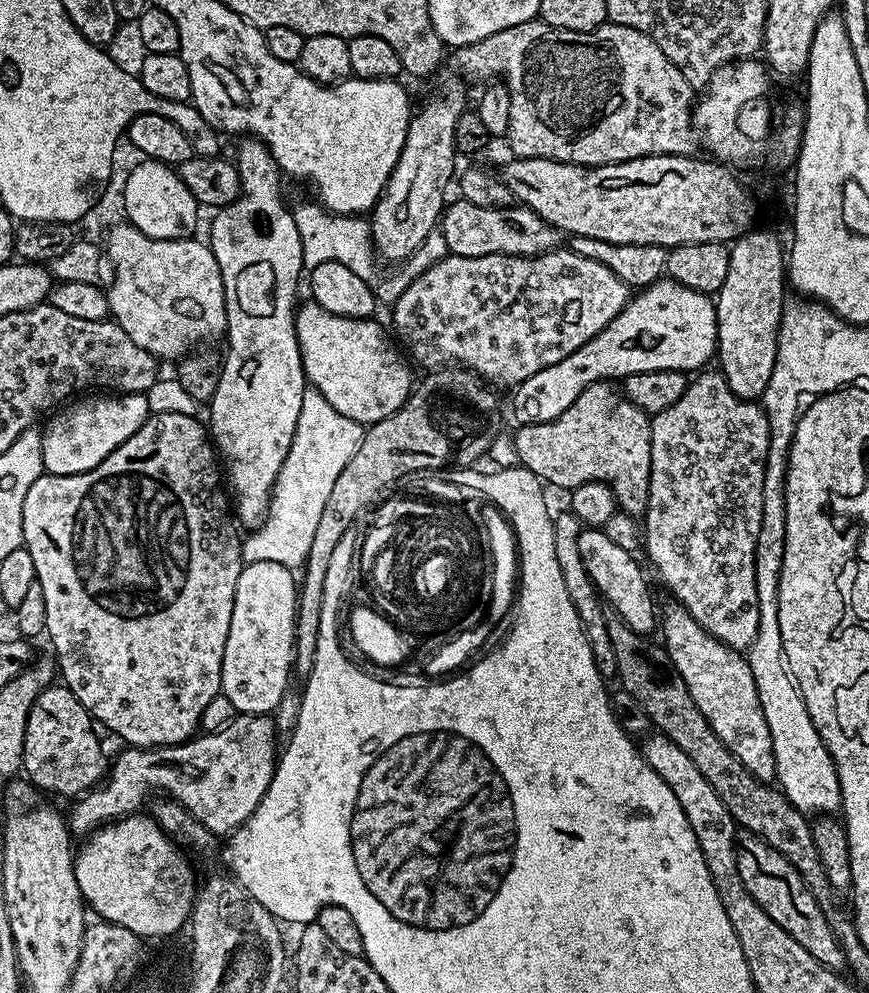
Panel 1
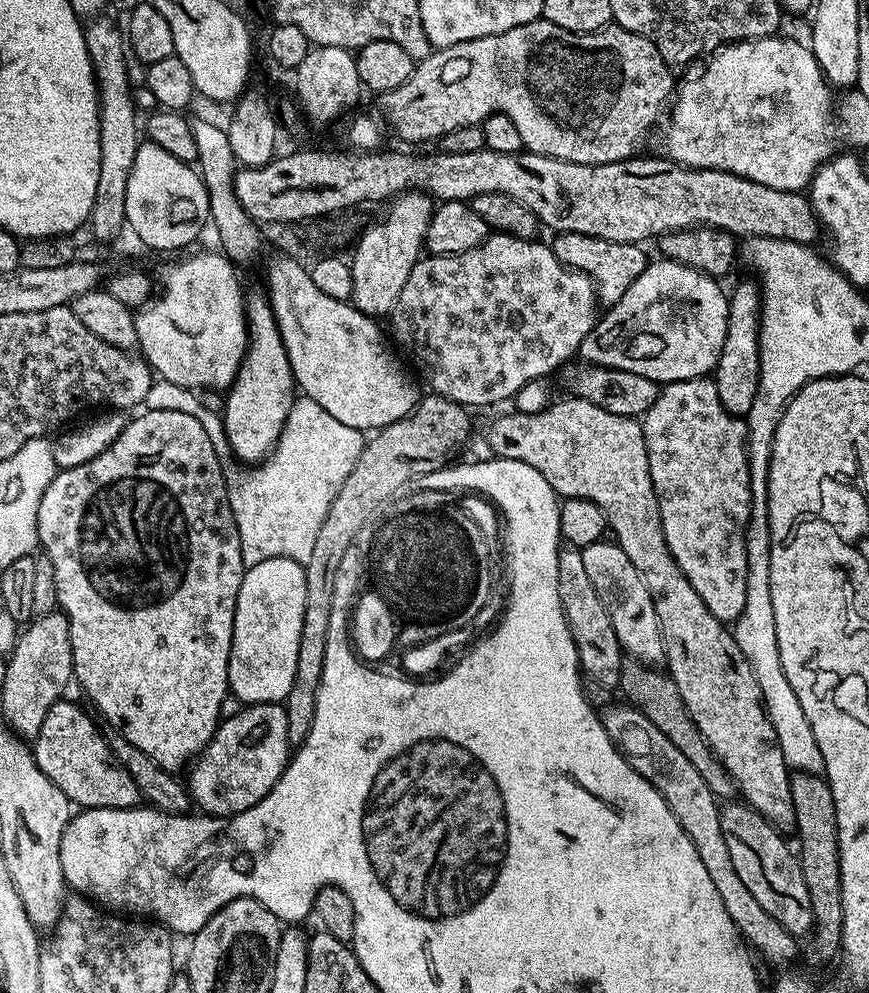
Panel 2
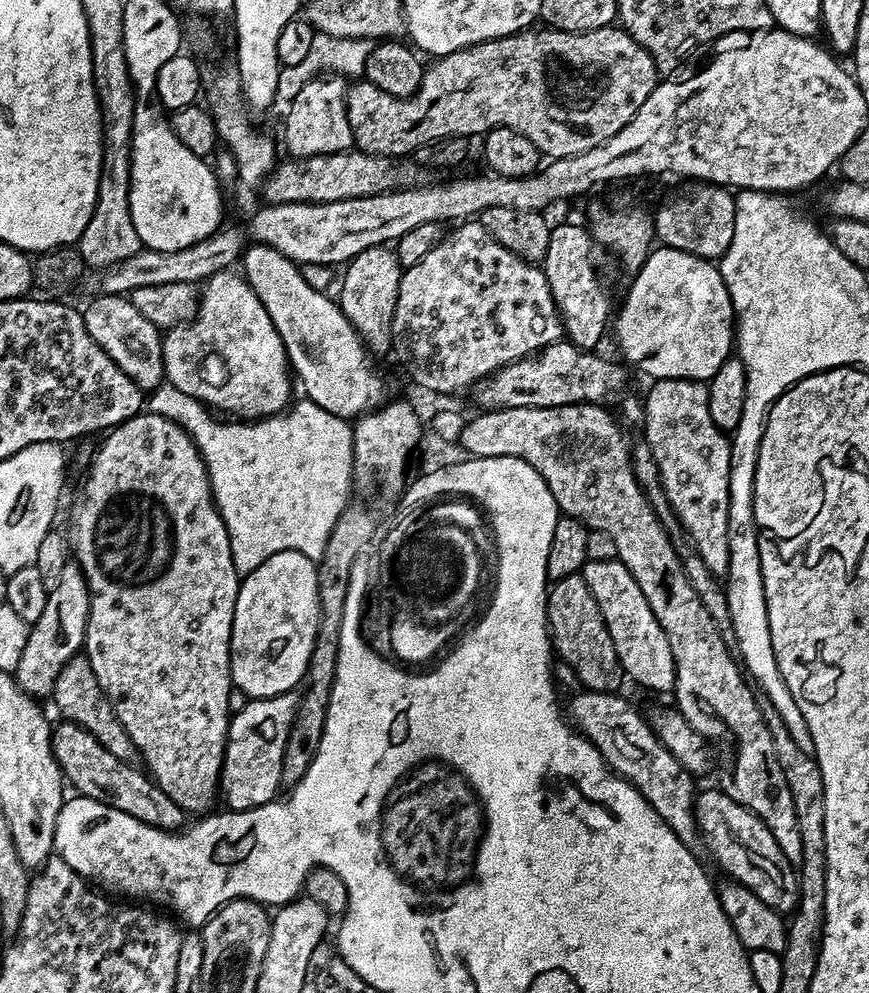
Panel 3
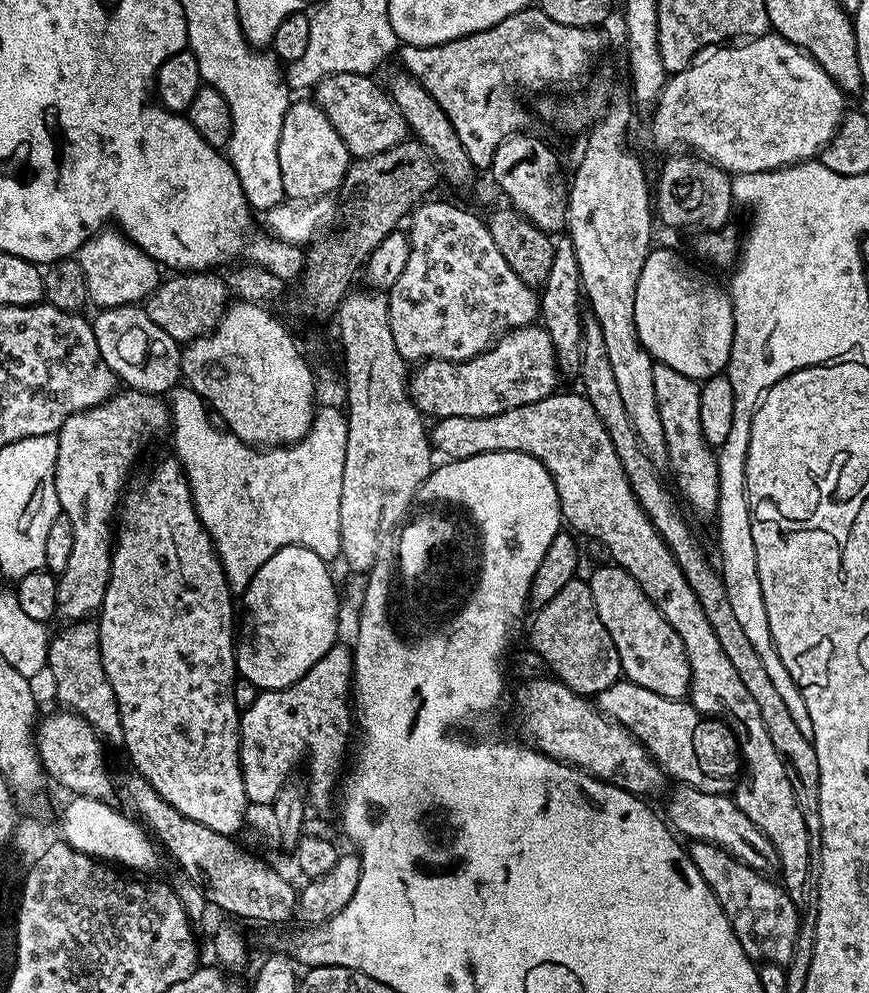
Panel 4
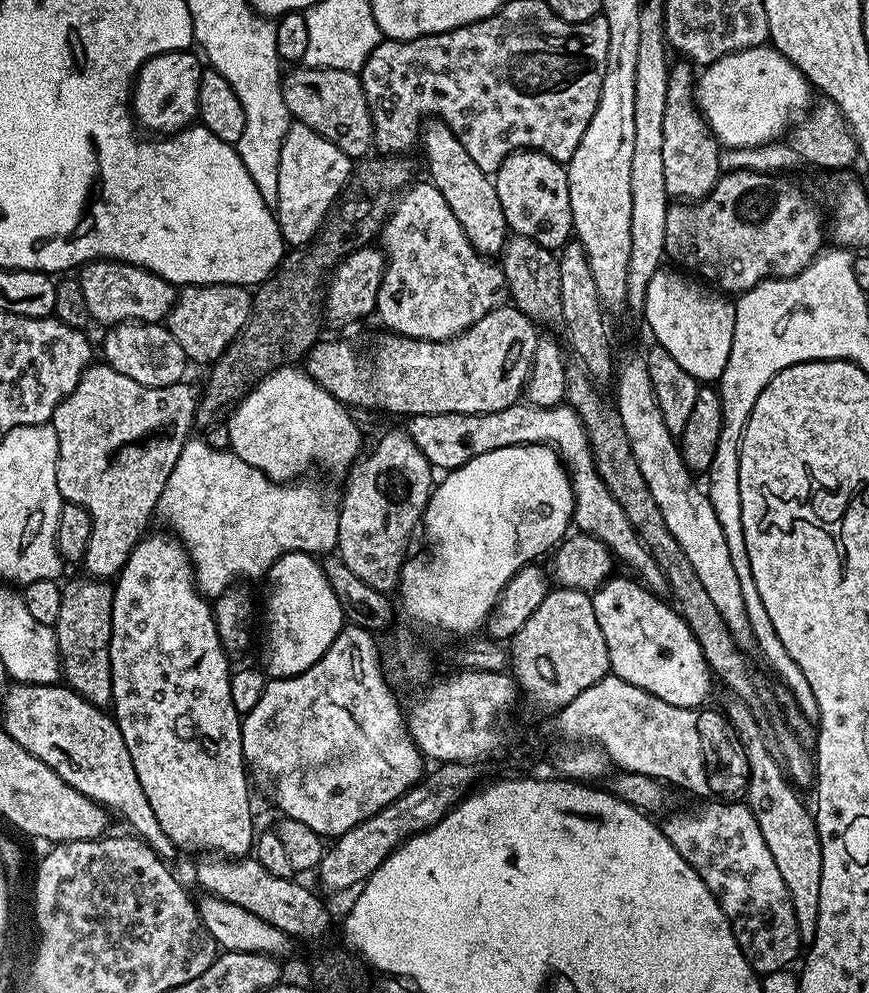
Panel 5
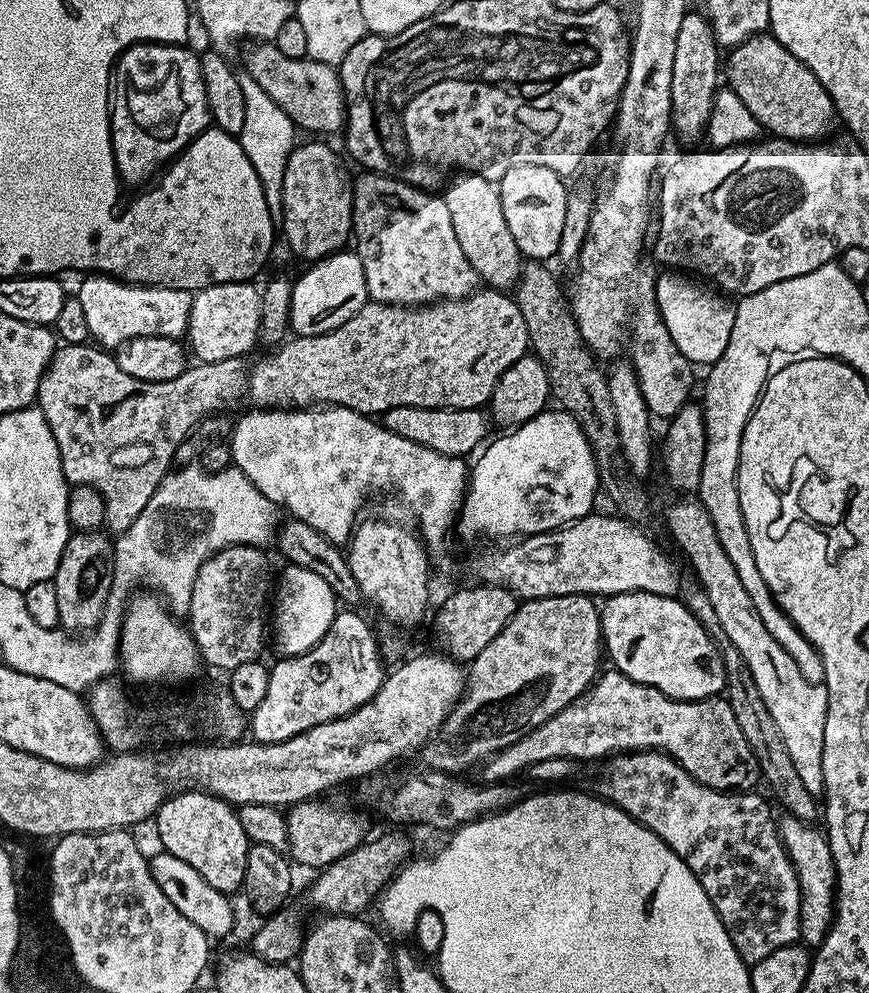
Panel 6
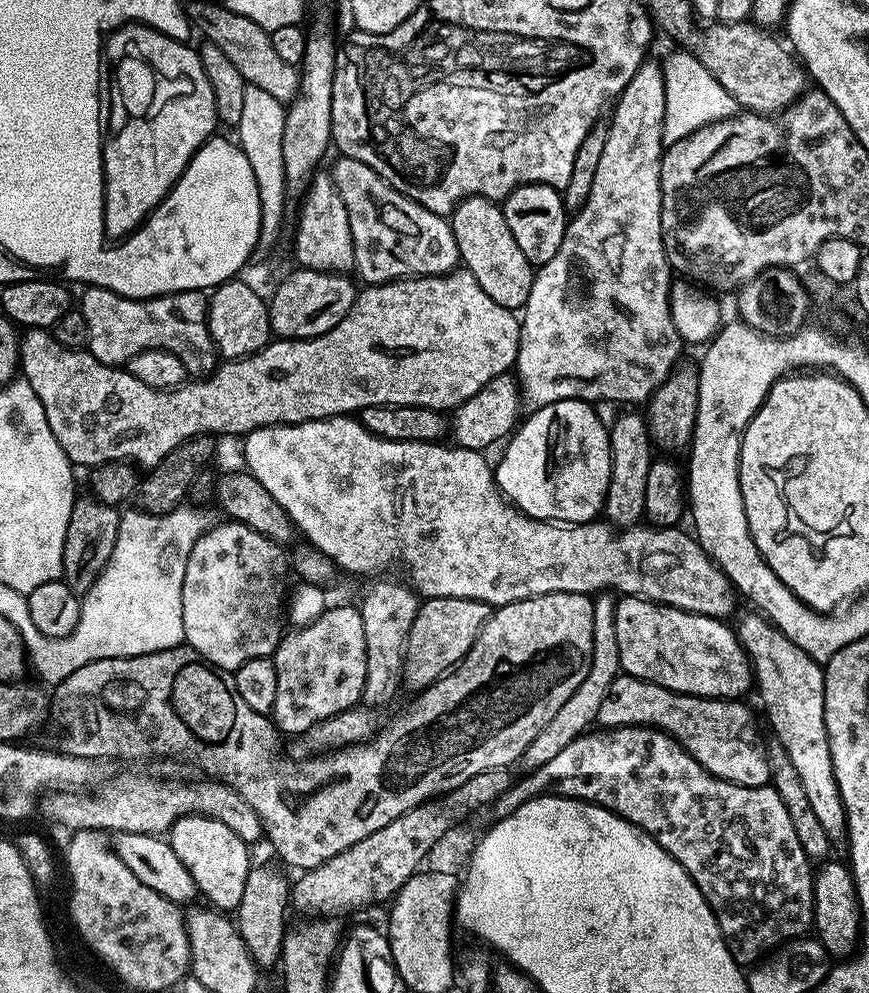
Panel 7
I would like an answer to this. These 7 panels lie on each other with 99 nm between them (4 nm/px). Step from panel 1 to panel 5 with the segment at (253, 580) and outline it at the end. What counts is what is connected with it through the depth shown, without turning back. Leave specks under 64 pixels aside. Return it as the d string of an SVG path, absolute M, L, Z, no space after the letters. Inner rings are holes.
M288 552L266 573L268 597L264 600L263 671L272 678L297 676L306 671L338 638L346 619L338 597L331 590L323 563L307 552Z

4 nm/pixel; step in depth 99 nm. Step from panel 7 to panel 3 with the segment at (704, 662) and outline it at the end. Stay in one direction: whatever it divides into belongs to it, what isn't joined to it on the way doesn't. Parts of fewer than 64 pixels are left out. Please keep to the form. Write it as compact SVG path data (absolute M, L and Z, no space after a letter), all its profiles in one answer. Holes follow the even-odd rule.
M589 558L584 563L582 575L586 586L590 586L590 594L594 594L594 602L598 602L598 610L602 610L606 630L610 630L610 642L614 642L625 677L652 692L671 693L676 686L674 654L670 650L670 642L666 642L666 634L658 618L654 618L654 610L650 610L630 570L626 570L624 563L615 558Z

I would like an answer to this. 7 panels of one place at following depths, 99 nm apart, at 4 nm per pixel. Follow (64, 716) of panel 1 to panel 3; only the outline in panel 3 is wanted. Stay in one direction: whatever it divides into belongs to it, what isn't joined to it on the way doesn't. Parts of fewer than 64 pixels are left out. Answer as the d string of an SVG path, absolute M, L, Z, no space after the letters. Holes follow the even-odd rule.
M60 722L60 725L57 723L52 734L52 753L56 755L65 781L71 787L73 784L79 795L109 804L114 810L130 814L139 822L152 827L169 830L180 830L185 827L184 809L179 808L174 798L170 798L170 794L166 794L158 787L151 775L145 774L137 765L114 758L114 754L110 754L110 750L106 750L106 746L102 746L102 742L98 742L98 738L94 738L94 734L90 734L82 726L67 722Z

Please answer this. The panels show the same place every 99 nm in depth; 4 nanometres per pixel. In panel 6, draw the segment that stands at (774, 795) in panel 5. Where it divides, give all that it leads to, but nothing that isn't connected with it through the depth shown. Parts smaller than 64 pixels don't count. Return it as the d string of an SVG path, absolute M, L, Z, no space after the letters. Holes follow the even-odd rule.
M784 814L779 817L780 841L788 852L800 887L800 940L809 949L819 948L836 917L836 863L827 835L807 820Z

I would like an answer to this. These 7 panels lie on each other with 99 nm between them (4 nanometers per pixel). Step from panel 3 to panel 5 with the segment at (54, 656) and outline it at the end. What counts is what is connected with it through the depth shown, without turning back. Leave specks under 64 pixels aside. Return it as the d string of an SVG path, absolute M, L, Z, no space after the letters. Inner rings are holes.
M93 362L89 364L88 369L82 374L78 386L65 400L58 402L58 406L54 410L50 421L52 428L58 434L58 462L56 463L58 490L60 491L61 501L82 506L88 511L92 519L90 542L82 561L82 568L88 571L85 573L89 577L115 578L119 576L122 566L127 562L132 549L136 547L136 543L149 531L149 529L147 530L148 519L154 516L154 513L159 509L162 490L166 490L166 482L178 462L178 454L182 454L182 446L190 439L191 432L188 431L193 431L194 428L197 403L198 392L195 392L188 385L188 382L171 384L170 386L162 386L161 388L142 386L138 382L134 382L134 378L126 378L126 374L118 374L118 370L114 370L106 362Z

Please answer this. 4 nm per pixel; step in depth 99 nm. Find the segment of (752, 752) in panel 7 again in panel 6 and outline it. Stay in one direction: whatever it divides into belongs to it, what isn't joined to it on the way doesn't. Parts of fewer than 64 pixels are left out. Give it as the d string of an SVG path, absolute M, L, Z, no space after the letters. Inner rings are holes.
M615 670L607 671L599 675L595 684L579 702L562 708L557 716L550 718L542 726L520 738L518 742L503 748L495 756L483 761L483 783L487 785L511 781L519 772L520 775L527 773L530 766L546 762L548 758L600 762L621 752L664 752L678 761L698 782L716 788L720 792L748 790L755 785L752 783L758 780L756 757L752 755L746 738L742 738L742 730L738 726L738 721L734 719L734 710L730 710L727 700L723 698L675 700L662 694L662 690L626 678L626 674Z

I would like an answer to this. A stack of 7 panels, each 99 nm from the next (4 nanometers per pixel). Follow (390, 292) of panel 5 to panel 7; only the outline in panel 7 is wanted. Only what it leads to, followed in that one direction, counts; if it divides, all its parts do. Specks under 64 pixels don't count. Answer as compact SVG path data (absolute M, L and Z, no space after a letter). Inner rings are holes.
M340 156L330 169L332 184L340 191L346 214L350 218L350 234L354 238L355 271L360 272L365 285L387 284L389 280L402 280L413 276L447 276L457 271L461 263L458 242L452 233L451 223L445 217L426 210L426 206L415 204L394 186L390 186L366 162L358 162L349 156Z

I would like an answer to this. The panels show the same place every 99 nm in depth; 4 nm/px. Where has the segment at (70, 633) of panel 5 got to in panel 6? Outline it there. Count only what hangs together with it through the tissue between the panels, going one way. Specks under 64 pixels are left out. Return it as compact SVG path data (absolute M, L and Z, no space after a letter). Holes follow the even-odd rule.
M73 531L69 535L62 550L62 558L58 562L58 570L51 578L54 590L58 594L58 618L61 629L72 634L84 634L100 625L112 589L115 565L114 540L107 531Z

